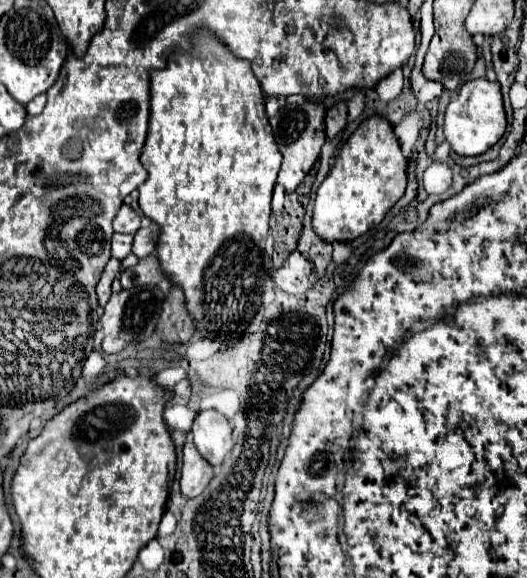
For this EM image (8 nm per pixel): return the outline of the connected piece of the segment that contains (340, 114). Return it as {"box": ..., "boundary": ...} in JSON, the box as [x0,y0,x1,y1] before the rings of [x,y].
{"box":[326,102,348,140],"boundary":[[[344,102],[336,104],[334,108],[330,108],[326,112],[326,136],[328,136],[328,140],[332,140],[346,126],[346,114],[348,114],[348,106]]]}

